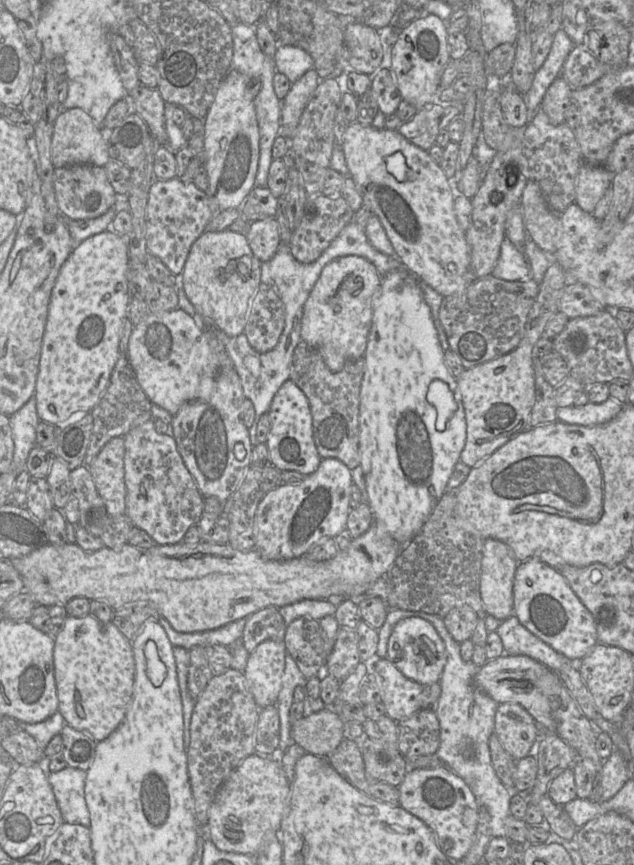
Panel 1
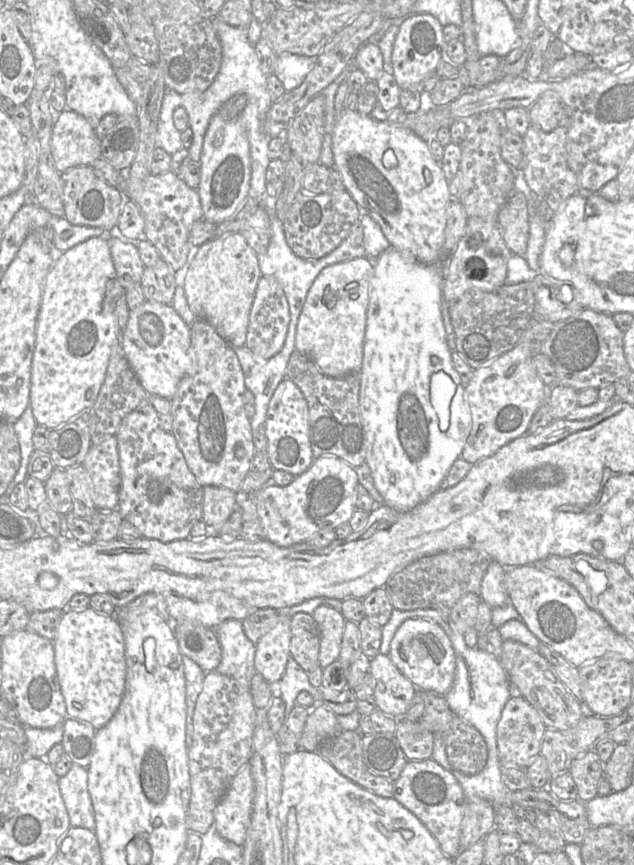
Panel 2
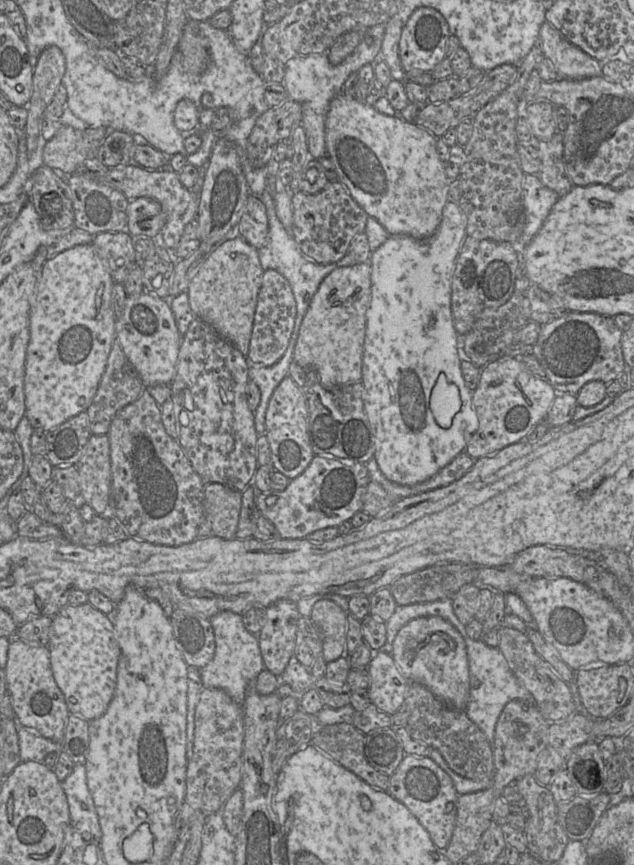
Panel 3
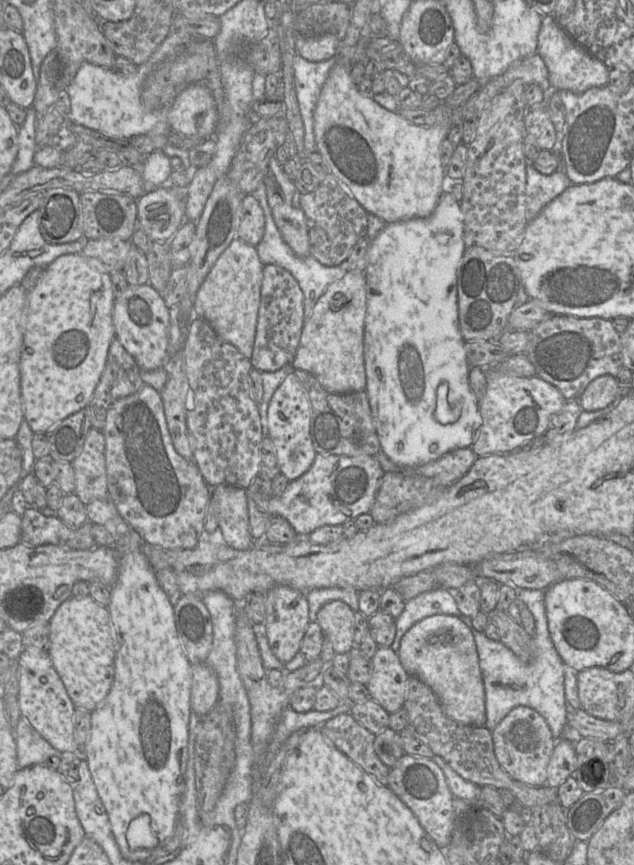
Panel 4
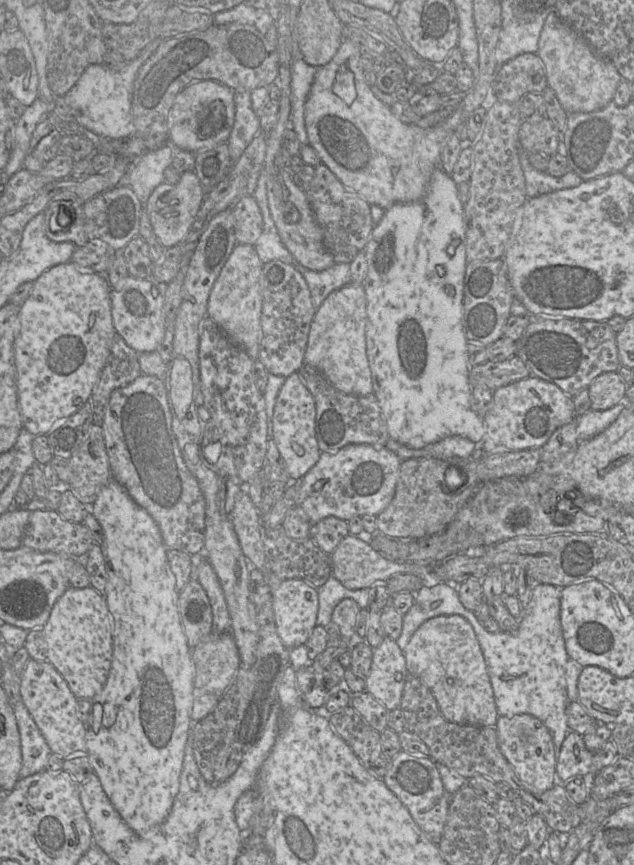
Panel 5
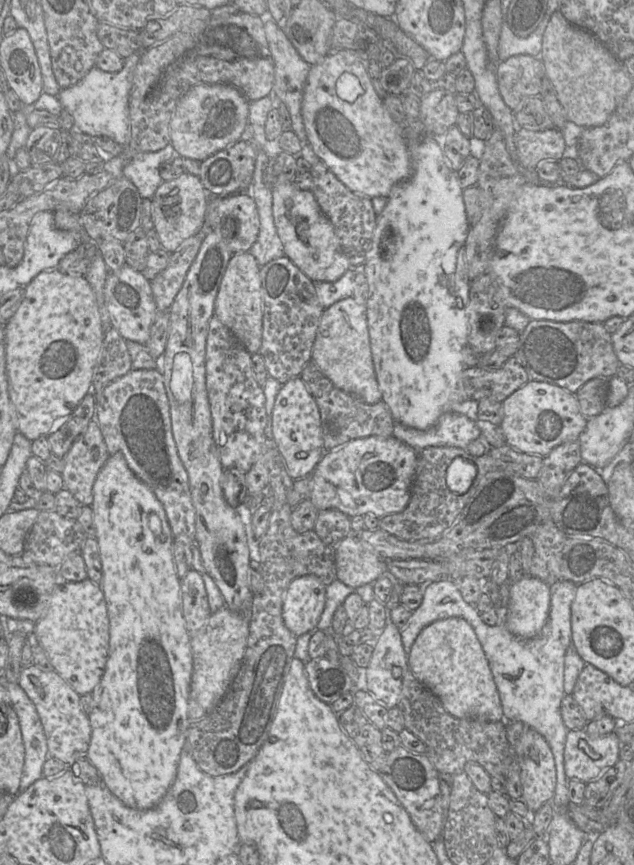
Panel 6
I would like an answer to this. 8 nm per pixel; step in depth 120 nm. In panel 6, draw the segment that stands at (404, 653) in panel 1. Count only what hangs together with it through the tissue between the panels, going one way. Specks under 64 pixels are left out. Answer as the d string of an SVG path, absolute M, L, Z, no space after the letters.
M450 617L424 627L407 656L416 679L456 718L489 722L504 720L503 707L489 663L473 627L463 618Z

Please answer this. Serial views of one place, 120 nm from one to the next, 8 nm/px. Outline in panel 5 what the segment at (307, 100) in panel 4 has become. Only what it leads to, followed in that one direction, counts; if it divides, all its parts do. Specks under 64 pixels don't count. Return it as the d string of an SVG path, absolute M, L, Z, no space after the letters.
M300 52L292 67L291 80L291 125L300 143L309 144L305 126L305 104L318 67L308 64Z

